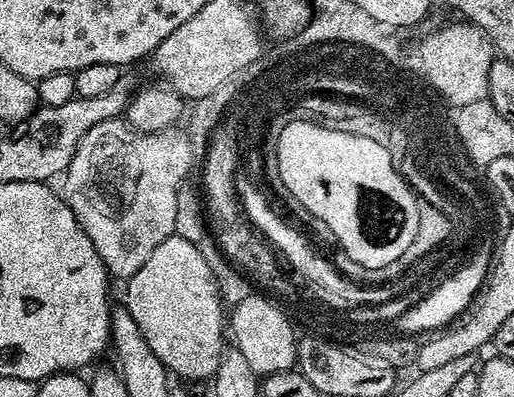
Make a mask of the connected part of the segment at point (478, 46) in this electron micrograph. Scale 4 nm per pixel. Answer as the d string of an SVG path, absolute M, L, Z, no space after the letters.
M456 20L453 26L444 26L420 44L422 78L432 85L449 107L459 108L487 99L490 68L494 61L492 41L477 26Z

